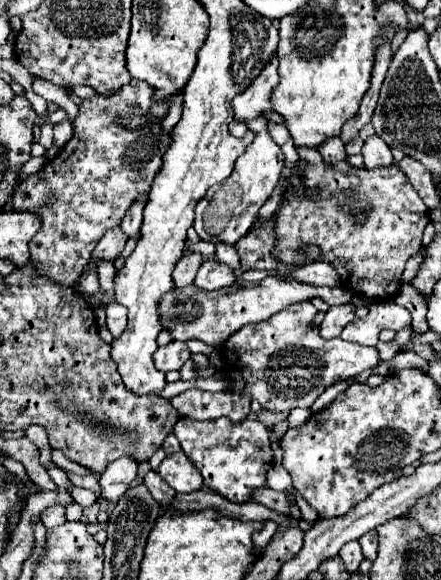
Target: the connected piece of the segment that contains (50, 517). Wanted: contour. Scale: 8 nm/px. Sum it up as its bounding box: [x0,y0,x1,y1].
[41,506,65,528]

